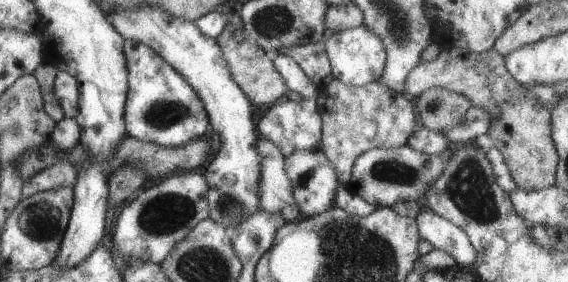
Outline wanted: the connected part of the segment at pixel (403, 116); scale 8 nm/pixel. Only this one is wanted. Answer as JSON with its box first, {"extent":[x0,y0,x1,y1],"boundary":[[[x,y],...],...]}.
{"extent":[319,78,418,185],"boundary":[[[335,78],[320,88],[319,101],[323,122],[320,149],[335,166],[339,182],[345,185],[352,178],[353,164],[359,154],[378,147],[389,149],[404,146],[418,128],[413,100],[378,81],[353,87]]]}

